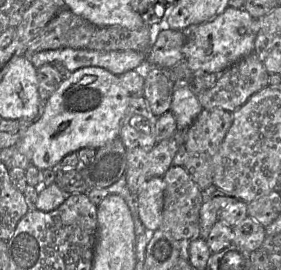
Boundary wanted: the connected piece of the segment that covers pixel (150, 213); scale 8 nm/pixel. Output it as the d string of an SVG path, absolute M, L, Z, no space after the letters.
M163 177L146 181L136 194L138 214L143 225L150 231L161 227L166 183Z

